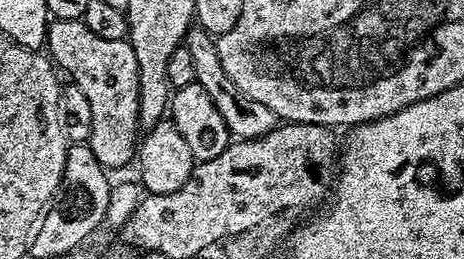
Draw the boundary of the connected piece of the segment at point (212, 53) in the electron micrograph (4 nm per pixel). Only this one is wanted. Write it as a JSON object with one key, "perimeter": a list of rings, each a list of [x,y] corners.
{"perimeter":[[[196,24],[189,29],[182,44],[190,52],[190,56],[194,56],[196,82],[202,84],[202,88],[206,88],[206,92],[209,93],[210,100],[214,100],[218,113],[222,115],[222,120],[226,120],[226,128],[233,139],[263,138],[265,134],[276,129],[278,125],[276,114],[270,112],[266,104],[258,104],[258,100],[246,96],[246,92],[242,92],[242,88],[238,88],[238,84],[234,84],[234,80],[226,76],[226,68],[222,68],[222,60],[218,60],[216,38],[213,35],[203,26]]]}

